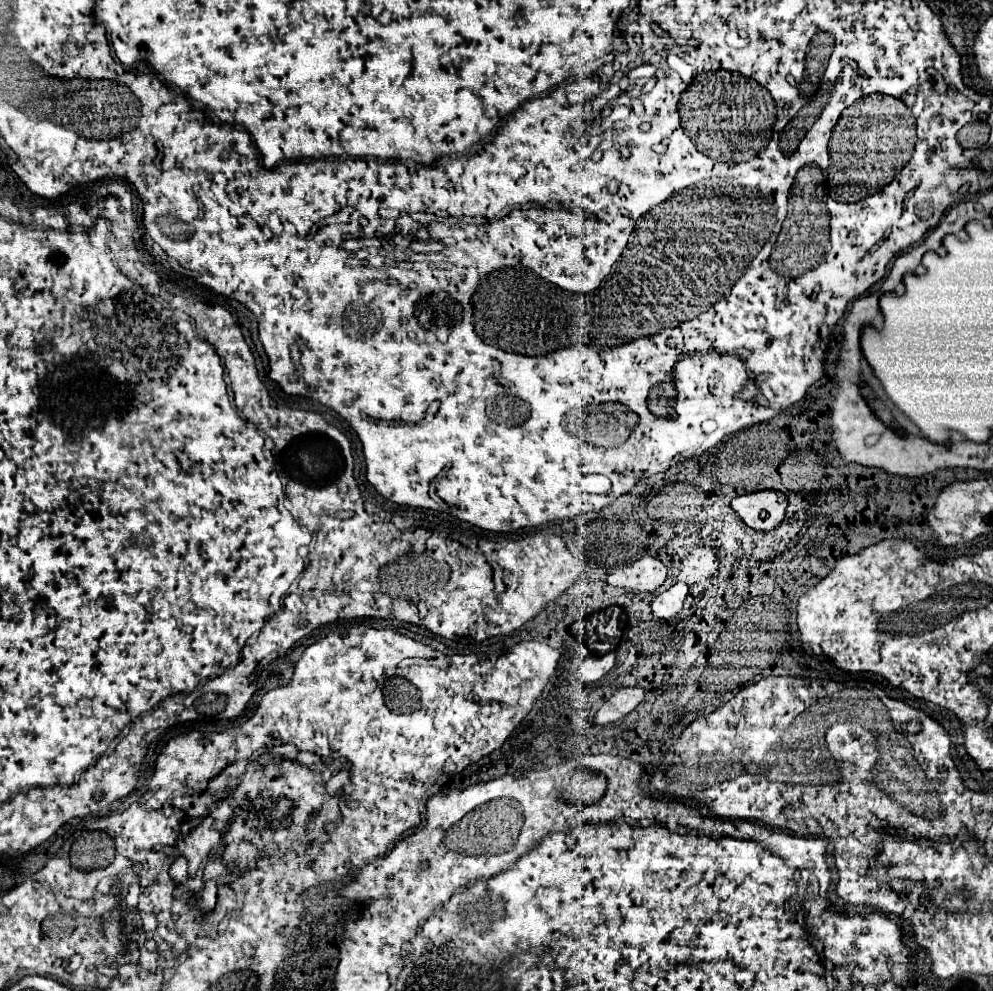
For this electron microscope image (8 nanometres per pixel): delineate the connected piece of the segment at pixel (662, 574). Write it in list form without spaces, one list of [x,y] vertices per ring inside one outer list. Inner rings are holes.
[[[644,556],[636,560],[634,564],[616,568],[608,576],[608,584],[612,586],[622,586],[626,590],[634,592],[646,592],[660,588],[668,576],[668,568],[654,556]],[[628,580],[628,582],[626,582]]]

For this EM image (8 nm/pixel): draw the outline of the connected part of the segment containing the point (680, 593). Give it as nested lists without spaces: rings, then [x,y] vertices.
[[[678,582],[674,586],[670,586],[668,590],[664,590],[662,594],[658,594],[652,602],[650,602],[650,608],[652,608],[652,614],[656,618],[662,618],[662,620],[668,620],[672,616],[676,616],[680,610],[682,610],[682,604],[688,596],[688,586]]]

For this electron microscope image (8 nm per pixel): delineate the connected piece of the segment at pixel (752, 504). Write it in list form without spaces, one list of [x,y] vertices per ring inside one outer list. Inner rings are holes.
[[[758,490],[758,492],[736,496],[730,506],[750,528],[760,532],[770,532],[784,518],[786,496],[778,490]],[[762,512],[766,512],[764,518]]]

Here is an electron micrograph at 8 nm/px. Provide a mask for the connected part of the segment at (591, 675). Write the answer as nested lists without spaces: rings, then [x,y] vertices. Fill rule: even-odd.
[[[608,652],[604,656],[586,656],[580,664],[578,678],[586,684],[592,684],[592,682],[600,680],[614,666],[614,660],[616,660],[614,652]]]

